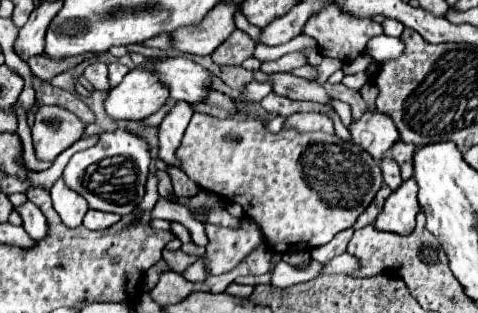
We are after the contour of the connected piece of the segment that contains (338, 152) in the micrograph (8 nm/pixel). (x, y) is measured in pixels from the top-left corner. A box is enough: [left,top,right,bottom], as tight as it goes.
[177,113,383,253]

